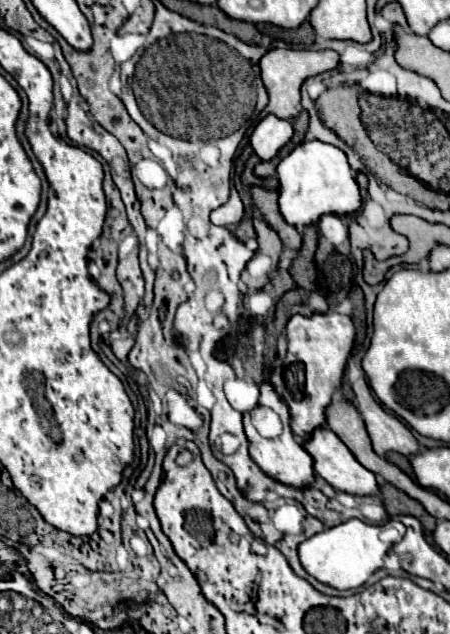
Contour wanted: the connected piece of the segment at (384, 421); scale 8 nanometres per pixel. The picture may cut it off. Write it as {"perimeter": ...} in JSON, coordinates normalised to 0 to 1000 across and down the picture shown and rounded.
{"perimeter":[[[793,598],[784,607],[793,648],[811,661],[816,680],[829,696],[829,708],[838,718],[856,718],[860,711],[882,711],[891,718],[927,718],[931,699],[918,683],[869,651],[860,651],[824,623],[811,598]]]}

